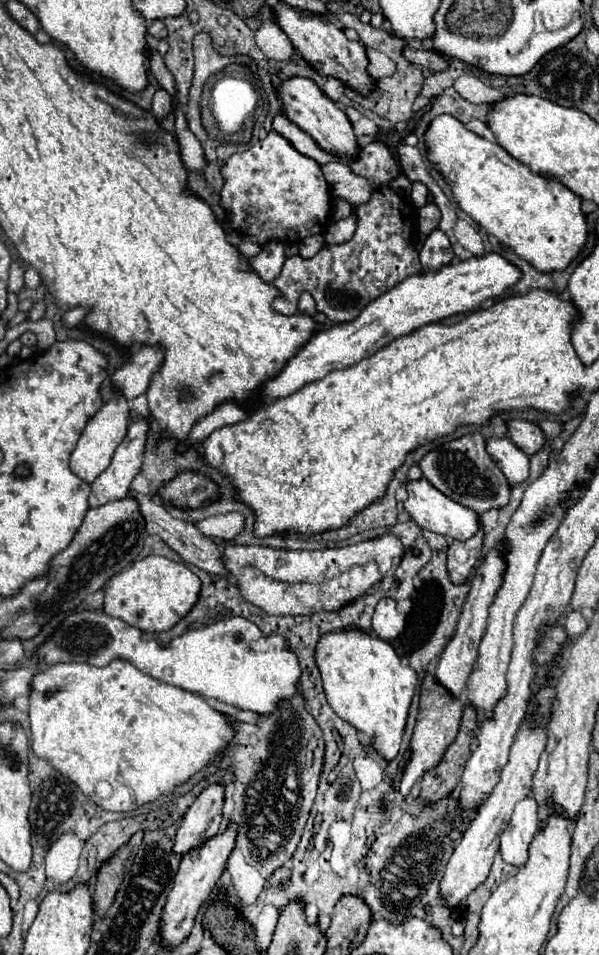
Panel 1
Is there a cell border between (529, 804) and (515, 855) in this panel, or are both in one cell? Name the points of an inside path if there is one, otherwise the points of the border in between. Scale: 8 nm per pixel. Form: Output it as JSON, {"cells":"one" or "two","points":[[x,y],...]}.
{"cells":"one","points":[[525,825],[516,833]]}

